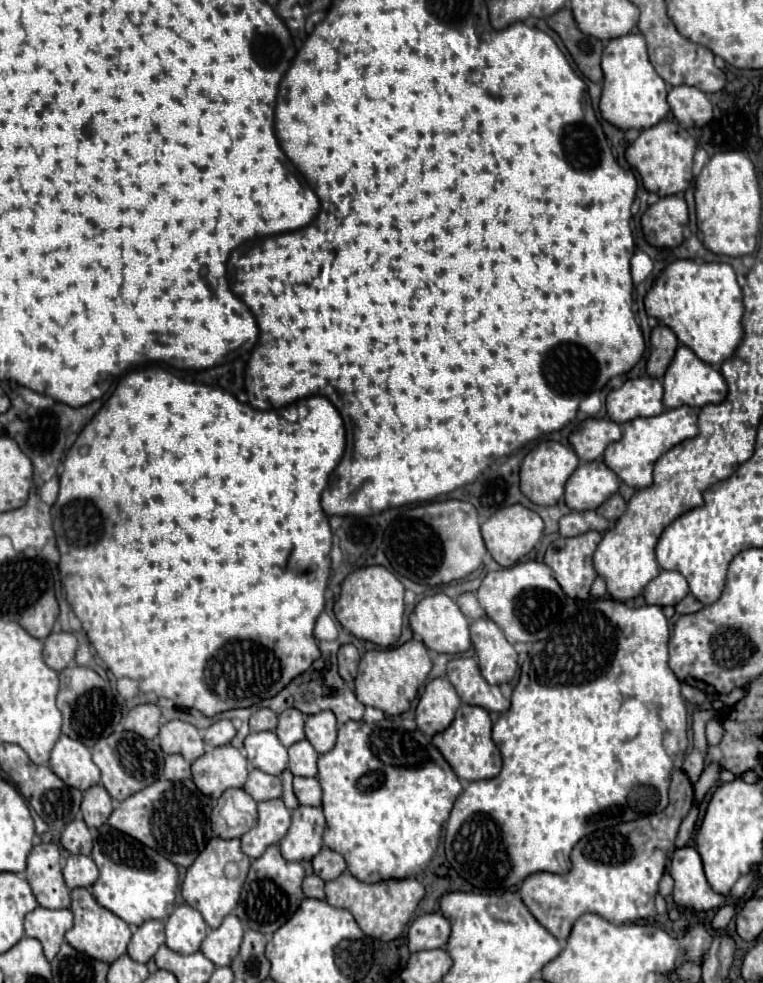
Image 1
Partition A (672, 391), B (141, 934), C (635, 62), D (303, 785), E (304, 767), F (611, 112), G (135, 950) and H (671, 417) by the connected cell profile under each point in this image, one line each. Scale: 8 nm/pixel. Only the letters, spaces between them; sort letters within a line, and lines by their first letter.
A
B G
C F
D
E
H

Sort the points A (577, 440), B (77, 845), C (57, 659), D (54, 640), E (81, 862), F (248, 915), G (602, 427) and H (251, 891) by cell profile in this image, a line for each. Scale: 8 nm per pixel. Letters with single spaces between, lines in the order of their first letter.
A G
B
C D
E
F H

